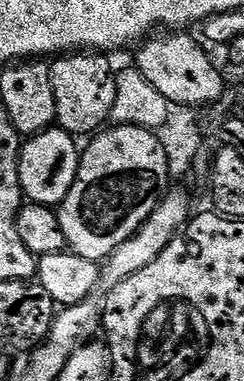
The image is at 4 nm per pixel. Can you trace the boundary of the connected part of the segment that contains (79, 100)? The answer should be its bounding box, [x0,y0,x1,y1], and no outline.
[51,52,118,136]

